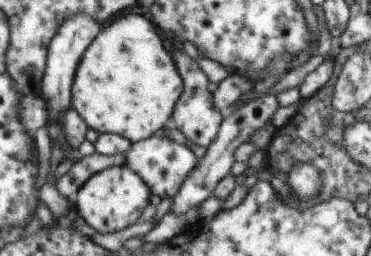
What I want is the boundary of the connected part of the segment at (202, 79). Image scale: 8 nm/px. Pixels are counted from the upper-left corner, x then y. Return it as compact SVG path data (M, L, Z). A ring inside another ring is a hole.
M175 51L174 54L178 59L178 67L181 67L181 75L185 77L186 88L184 97L177 104L172 125L178 127L189 140L197 145L210 148L220 133L223 117L221 116L222 112L215 105L215 96L213 95L213 86L209 81L209 75L201 69L199 61L189 57L190 55L187 55L185 51Z

